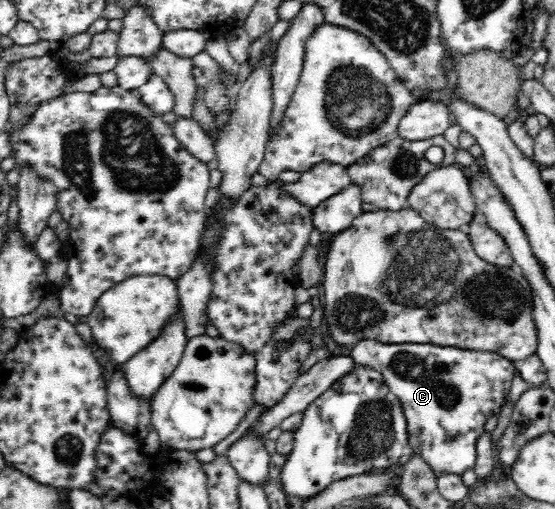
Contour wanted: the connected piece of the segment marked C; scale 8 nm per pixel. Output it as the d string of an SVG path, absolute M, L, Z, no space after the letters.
M362 340L353 347L352 359L382 374L386 387L401 403L408 432L408 454L410 458L420 456L436 479L442 474L462 476L476 463L476 444L484 433L484 424L491 415L499 416L502 407L508 403L512 380L517 372L513 361L494 352L441 345L385 344L378 341Z

